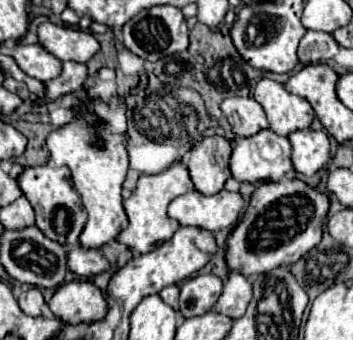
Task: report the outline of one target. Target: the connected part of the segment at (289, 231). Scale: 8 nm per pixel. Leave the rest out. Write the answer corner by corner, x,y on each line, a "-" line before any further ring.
298,178
258,184
248,210
226,242
226,262
230,272
238,270
246,276
258,276
280,266
292,266
322,240
322,222
328,210
330,198

